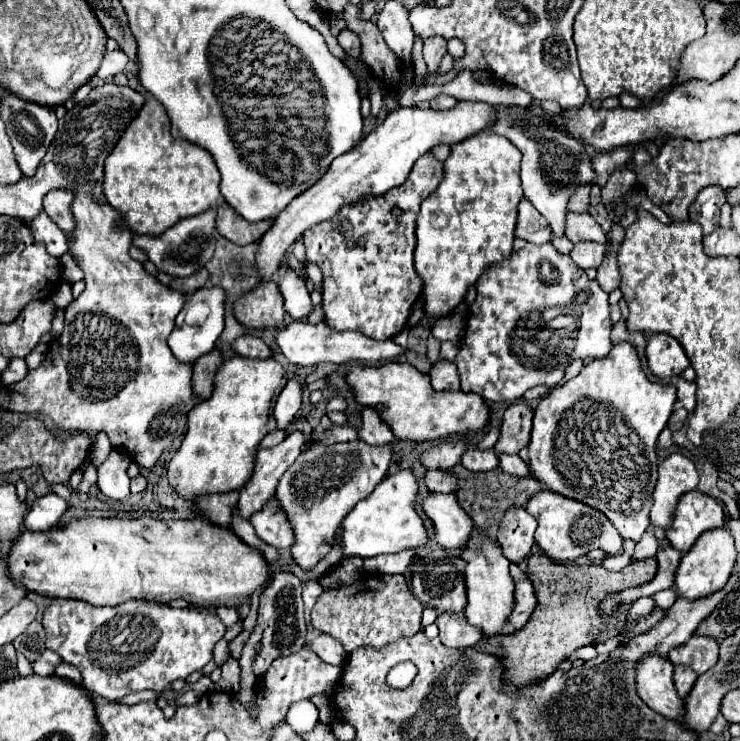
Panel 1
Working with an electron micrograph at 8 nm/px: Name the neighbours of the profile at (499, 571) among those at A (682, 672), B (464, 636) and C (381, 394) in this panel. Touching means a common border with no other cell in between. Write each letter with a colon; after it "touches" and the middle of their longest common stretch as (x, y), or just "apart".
A: apart
B: touches (473, 626)
C: apart

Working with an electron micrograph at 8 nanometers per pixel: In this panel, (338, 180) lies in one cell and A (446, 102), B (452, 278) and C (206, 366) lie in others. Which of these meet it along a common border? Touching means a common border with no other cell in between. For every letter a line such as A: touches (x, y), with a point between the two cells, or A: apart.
A: touches (444, 109)
B: touches (470, 136)
C: apart

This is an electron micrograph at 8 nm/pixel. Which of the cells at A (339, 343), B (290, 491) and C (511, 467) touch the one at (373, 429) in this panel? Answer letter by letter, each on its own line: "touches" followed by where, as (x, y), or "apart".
A: apart
B: touches (374, 444)
C: apart

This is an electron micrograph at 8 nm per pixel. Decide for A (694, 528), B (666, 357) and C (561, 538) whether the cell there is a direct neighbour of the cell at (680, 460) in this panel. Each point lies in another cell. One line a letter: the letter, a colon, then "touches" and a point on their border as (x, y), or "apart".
A: touches (676, 507)
B: apart
C: apart

